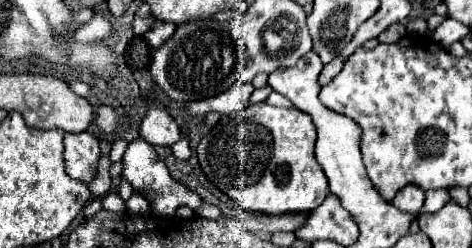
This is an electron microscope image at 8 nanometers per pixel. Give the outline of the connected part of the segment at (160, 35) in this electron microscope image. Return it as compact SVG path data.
M154 21L154 23L150 25L150 29L144 33L144 37L148 39L148 43L150 43L152 47L160 47L162 43L166 43L166 41L172 37L174 31L176 31L176 27L174 27L172 23Z

